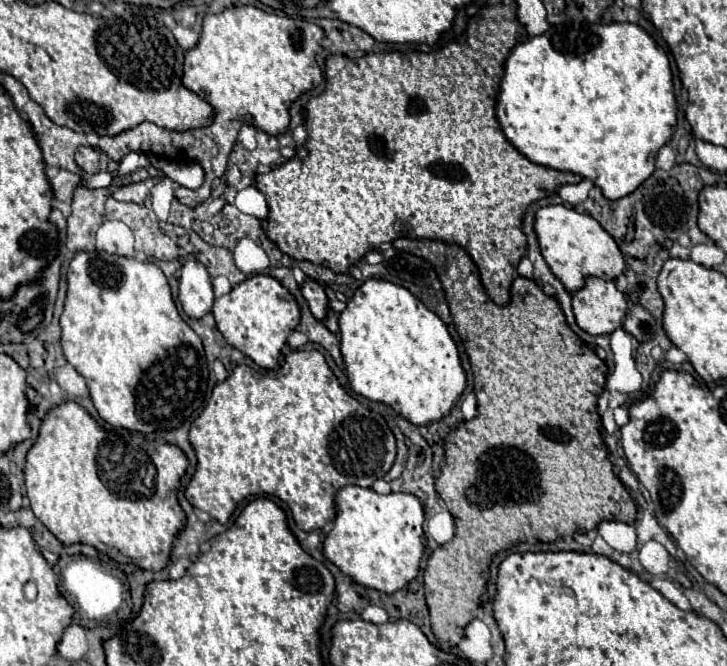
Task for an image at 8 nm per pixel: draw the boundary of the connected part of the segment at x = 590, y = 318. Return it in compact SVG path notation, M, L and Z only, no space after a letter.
M588 277L586 285L572 297L576 323L590 335L610 335L616 327L622 327L624 315L628 313L628 299L622 291L616 289L614 281L604 281L598 277Z

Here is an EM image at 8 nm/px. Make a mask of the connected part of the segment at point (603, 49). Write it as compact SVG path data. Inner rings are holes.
M580 21L572 25L552 25L546 33L532 37L526 43L520 43L516 49L512 49L510 59L506 61L506 73L500 83L500 95L498 95L498 105L496 105L496 117L500 121L504 135L522 155L526 155L530 161L538 165L552 167L558 171L572 171L572 173L582 175L584 179L594 181L596 187L600 187L608 199L620 199L632 193L644 179L652 175L658 151L670 141L676 129L676 111L678 111L678 105L674 97L668 55L656 45L656 41L640 25L634 25L634 23L602 25L602 23L590 23L590 21Z

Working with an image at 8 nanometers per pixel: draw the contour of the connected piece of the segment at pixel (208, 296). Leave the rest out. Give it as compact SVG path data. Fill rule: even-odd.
M196 259L186 261L180 271L180 303L184 313L192 319L202 319L212 311L212 279L206 267Z

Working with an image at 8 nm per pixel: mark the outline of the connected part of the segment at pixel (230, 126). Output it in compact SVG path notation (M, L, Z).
M238 5L224 9L218 15L206 15L200 43L186 51L182 83L214 107L212 125L176 133L152 123L142 123L116 137L100 137L98 147L116 163L130 151L136 151L202 165L206 173L204 185L196 191L184 187L176 191L176 197L182 203L196 207L208 199L212 183L224 175L228 155L238 141L242 125L254 125L268 135L282 135L288 131L290 105L322 81L322 71L316 63L322 39L324 31L318 25L304 19L266 13L254 5Z

